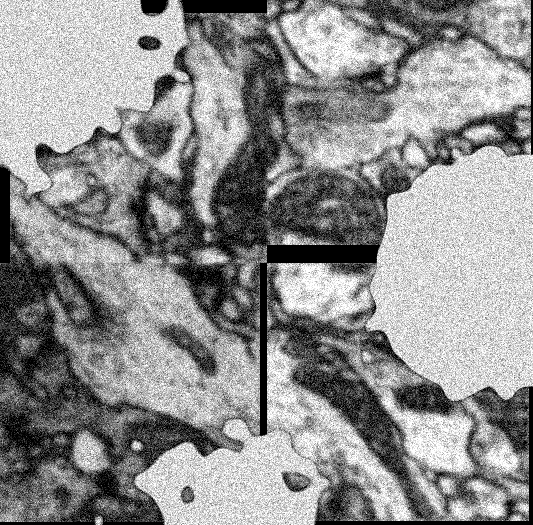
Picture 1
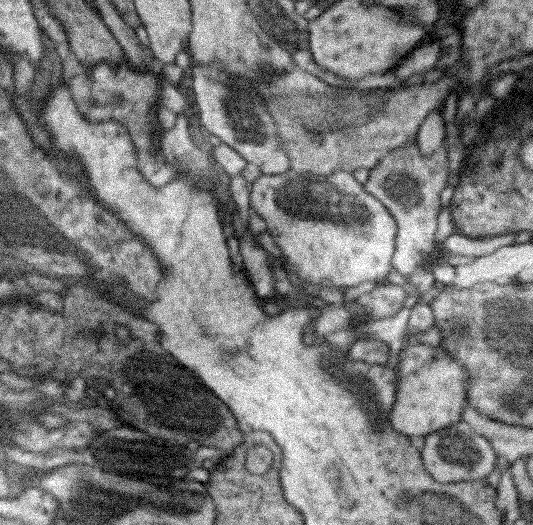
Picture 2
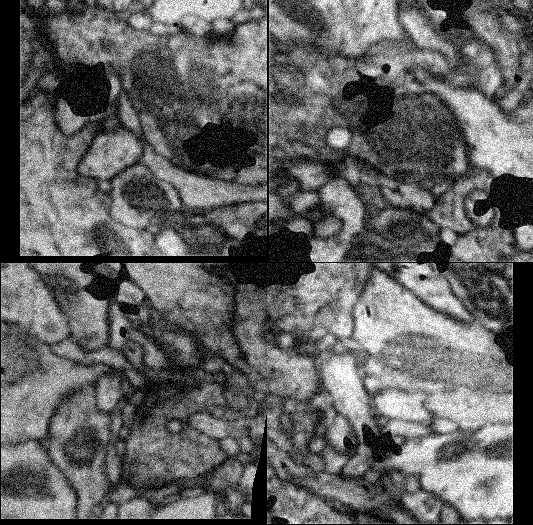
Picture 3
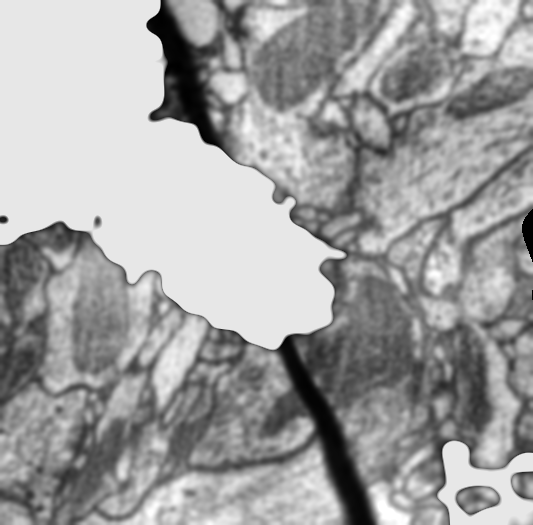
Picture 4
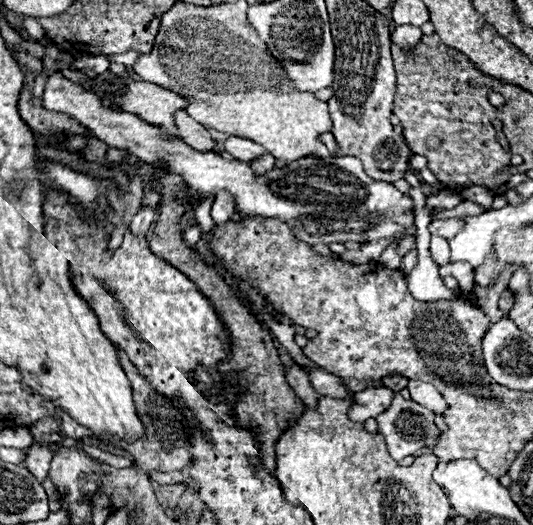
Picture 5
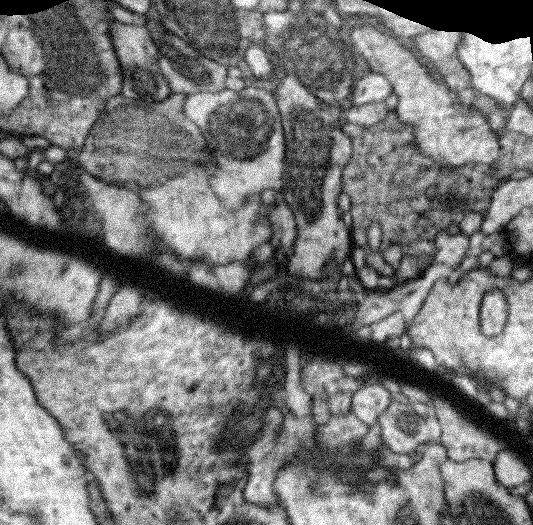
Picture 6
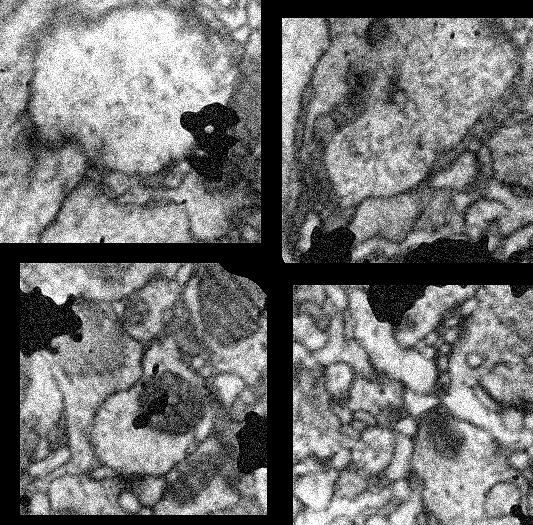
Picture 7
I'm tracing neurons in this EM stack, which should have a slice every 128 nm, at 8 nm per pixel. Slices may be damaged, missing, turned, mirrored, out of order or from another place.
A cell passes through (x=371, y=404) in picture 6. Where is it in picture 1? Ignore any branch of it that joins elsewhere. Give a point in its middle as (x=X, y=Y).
(x=417, y=401)

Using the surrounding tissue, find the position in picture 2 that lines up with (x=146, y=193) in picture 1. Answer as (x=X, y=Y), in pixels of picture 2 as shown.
(x=164, y=85)

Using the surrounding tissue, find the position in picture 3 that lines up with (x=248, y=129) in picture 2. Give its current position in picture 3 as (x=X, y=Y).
(x=426, y=398)

